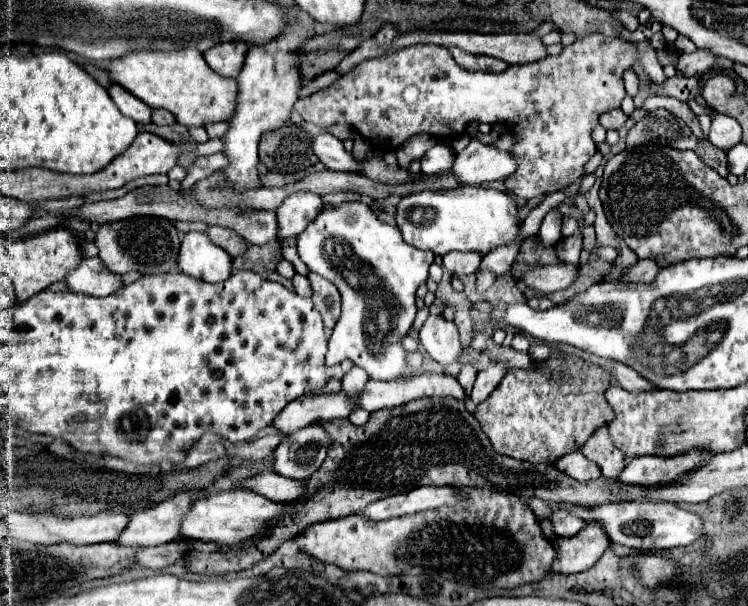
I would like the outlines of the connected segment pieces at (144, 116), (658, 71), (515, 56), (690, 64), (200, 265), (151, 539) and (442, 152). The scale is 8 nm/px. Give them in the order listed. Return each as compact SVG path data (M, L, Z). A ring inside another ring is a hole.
M112 84L108 92L110 92L112 100L116 102L116 106L120 108L122 114L126 114L128 118L132 118L138 124L150 124L152 122L152 108L146 106L144 102L136 100L130 92L126 92L124 88L120 88L116 84Z
M648 46L646 50L642 50L640 52L640 66L644 68L644 72L650 76L650 80L654 80L656 84L660 84L660 82L664 82L664 70L662 70L662 66L658 64L658 60L656 60L656 50L652 48L652 46Z
M410 32L394 40L394 50L414 46L414 44L440 44L440 46L458 46L470 54L484 54L492 58L500 58L506 64L530 64L544 60L548 56L548 46L542 42L540 36L536 34L476 34L476 32Z
M698 48L696 52L692 54L682 54L680 60L678 60L678 74L682 76L696 76L696 74L704 74L708 72L710 68L714 68L718 56L710 50L704 50L704 48Z
M188 232L182 238L178 254L180 272L210 284L224 282L232 270L232 258L212 244L204 232Z
M190 492L176 494L154 508L134 512L130 516L128 526L122 530L118 540L114 540L114 544L116 546L160 546L176 540L176 528L180 528L180 500L192 500L192 494Z
M434 144L420 160L424 174L440 174L452 168L454 164L454 150L446 144Z

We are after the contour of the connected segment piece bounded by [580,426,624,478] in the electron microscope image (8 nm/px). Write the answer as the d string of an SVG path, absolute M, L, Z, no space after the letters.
M600 426L580 450L586 458L594 460L600 466L602 474L608 478L616 478L618 472L622 470L622 460L624 460L622 450L612 444L606 426Z

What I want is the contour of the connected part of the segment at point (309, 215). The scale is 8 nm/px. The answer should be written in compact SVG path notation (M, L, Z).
M312 192L290 194L276 212L280 224L280 242L304 232L304 228L320 214L320 210L322 210L320 196Z

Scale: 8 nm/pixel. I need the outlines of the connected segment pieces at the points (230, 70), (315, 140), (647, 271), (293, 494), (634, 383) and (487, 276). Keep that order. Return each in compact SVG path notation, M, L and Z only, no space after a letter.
M224 42L224 44L216 44L210 50L206 50L204 58L216 74L226 76L226 78L234 78L236 72L240 72L240 68L244 64L246 52L248 52L246 44Z
M328 132L312 136L312 150L328 170L346 170L346 172L360 170L360 162L356 162L352 154L344 150L342 142Z
M638 260L630 272L622 278L624 282L652 282L660 272L660 266L656 266L652 260Z
M262 472L262 474L242 482L240 486L248 488L256 494L262 494L268 500L274 500L274 502L290 502L290 500L296 500L300 496L304 482L284 478L284 476L274 474L274 472Z
M616 362L612 375L617 379L619 384L629 392L646 392L646 390L654 390L654 386L644 380L634 369L622 363Z
M482 270L482 272L478 274L476 290L478 290L478 292L484 292L484 290L488 290L494 282L496 282L496 274L494 274L494 272L490 272L490 270Z

